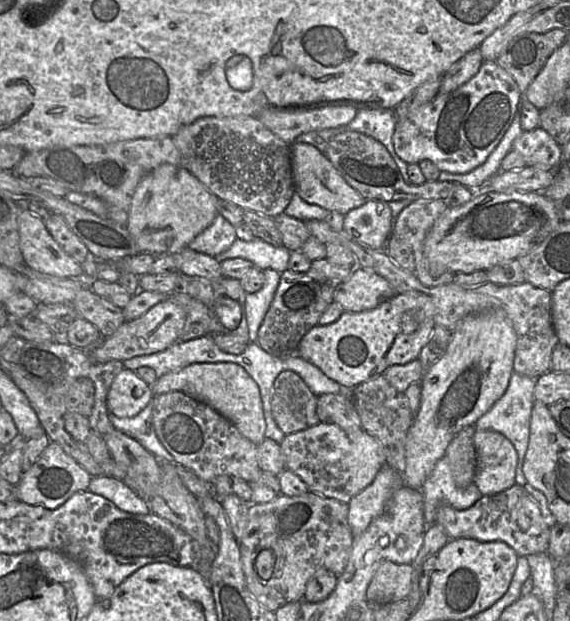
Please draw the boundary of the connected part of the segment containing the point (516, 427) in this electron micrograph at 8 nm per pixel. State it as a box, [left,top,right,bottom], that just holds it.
[474,372,536,484]

